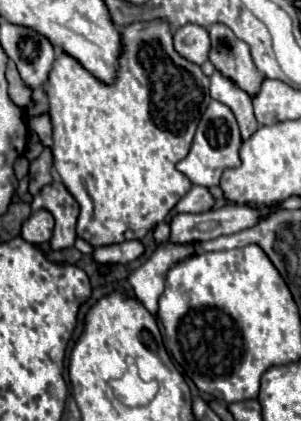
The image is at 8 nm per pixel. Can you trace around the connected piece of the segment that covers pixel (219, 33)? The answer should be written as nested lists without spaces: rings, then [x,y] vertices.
[[[214,24],[210,28],[210,40],[212,48],[208,60],[214,64],[214,68],[236,82],[236,86],[240,86],[240,90],[244,90],[250,98],[254,98],[256,90],[260,90],[260,82],[264,82],[264,76],[260,70],[256,70],[248,44],[236,38],[224,24]]]

